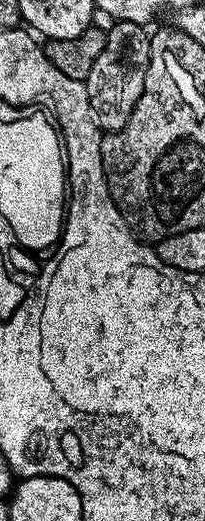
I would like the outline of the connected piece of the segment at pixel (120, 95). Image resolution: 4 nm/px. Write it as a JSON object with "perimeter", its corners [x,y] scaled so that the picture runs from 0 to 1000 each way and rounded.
{"perimeter":[[[571,38],[537,50],[517,56],[512,96],[454,119],[454,134],[434,134],[415,155],[454,228],[507,255],[590,253],[629,234],[707,173],[707,142],[737,109],[737,73],[702,48]]]}

